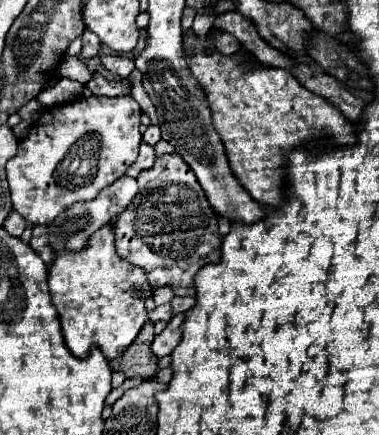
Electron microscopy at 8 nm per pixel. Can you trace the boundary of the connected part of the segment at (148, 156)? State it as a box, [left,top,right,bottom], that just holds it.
[127,141,155,177]

